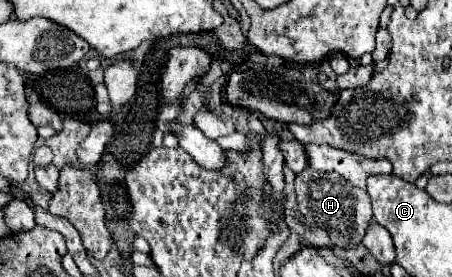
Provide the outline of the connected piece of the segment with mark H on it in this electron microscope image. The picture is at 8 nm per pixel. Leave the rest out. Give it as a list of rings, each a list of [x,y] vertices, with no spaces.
[[[304,168],[304,172],[296,174],[296,200],[298,208],[306,222],[318,226],[328,232],[330,240],[338,248],[356,248],[362,244],[362,238],[372,222],[372,206],[370,196],[364,188],[352,186],[336,172],[318,172],[312,168]]]

